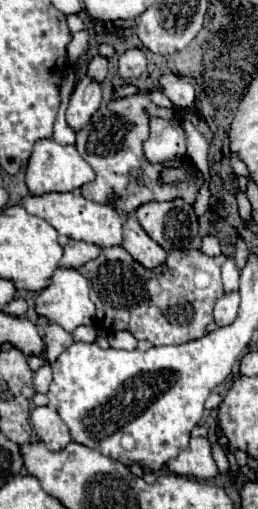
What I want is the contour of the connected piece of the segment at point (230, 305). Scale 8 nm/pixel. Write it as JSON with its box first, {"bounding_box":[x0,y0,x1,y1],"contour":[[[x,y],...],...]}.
{"bounding_box":[214,291,240,327],"contour":[[[230,291],[230,293],[222,295],[214,305],[214,323],[218,327],[224,327],[224,325],[232,323],[238,315],[238,305],[240,305],[238,291]]]}

